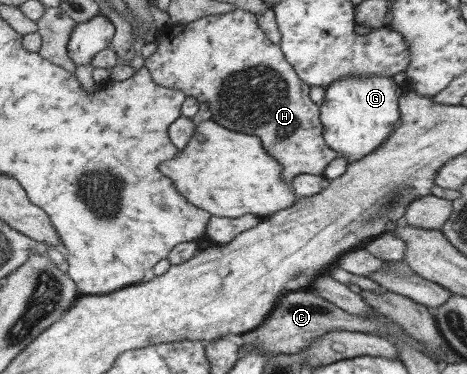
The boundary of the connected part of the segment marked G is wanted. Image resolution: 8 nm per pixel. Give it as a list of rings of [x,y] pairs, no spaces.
[[[341,76],[324,89],[321,103],[318,105],[318,118],[322,125],[322,136],[326,146],[329,146],[337,155],[343,156],[347,163],[355,162],[371,153],[393,131],[400,119],[398,111],[398,99],[404,95],[405,90],[396,85],[391,78],[383,76],[369,76],[359,79],[355,76]]]

